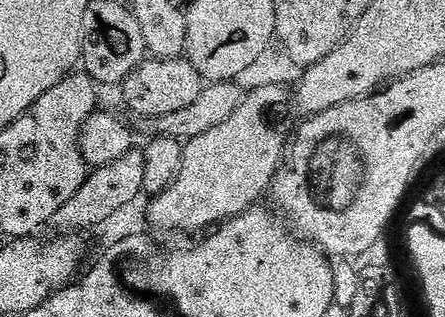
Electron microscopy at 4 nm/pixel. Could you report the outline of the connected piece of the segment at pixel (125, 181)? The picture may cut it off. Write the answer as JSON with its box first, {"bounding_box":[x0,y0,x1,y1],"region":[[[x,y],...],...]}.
{"bounding_box":[50,148,144,232],"region":[[[135,148],[128,156],[120,156],[120,160],[112,164],[104,164],[91,169],[87,173],[84,184],[80,184],[80,192],[52,216],[50,226],[58,232],[78,232],[74,230],[90,230],[93,226],[102,226],[109,218],[114,218],[125,206],[130,206],[144,194],[144,160],[142,150]]]}

